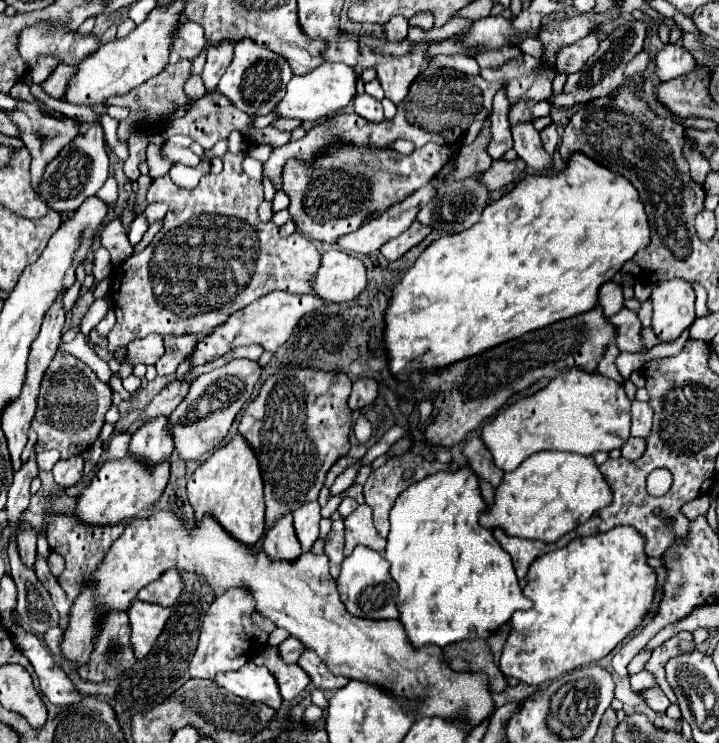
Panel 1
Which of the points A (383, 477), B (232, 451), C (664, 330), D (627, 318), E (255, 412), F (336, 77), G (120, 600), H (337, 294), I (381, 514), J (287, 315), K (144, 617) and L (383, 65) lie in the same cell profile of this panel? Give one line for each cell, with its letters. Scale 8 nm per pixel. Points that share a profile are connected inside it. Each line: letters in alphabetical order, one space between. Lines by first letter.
A I
B
C
D
E
F
G
H
J
K
L

